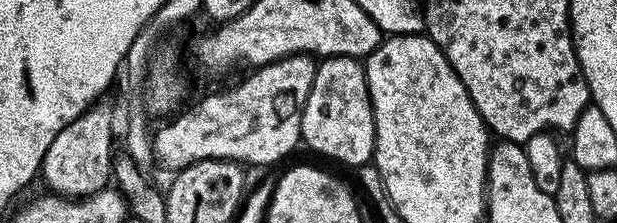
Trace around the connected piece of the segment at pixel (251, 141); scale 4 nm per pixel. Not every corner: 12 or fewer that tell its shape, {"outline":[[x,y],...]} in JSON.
{"outline":[[288,55],[152,132],[156,162],[269,167],[302,142],[318,60]]}

